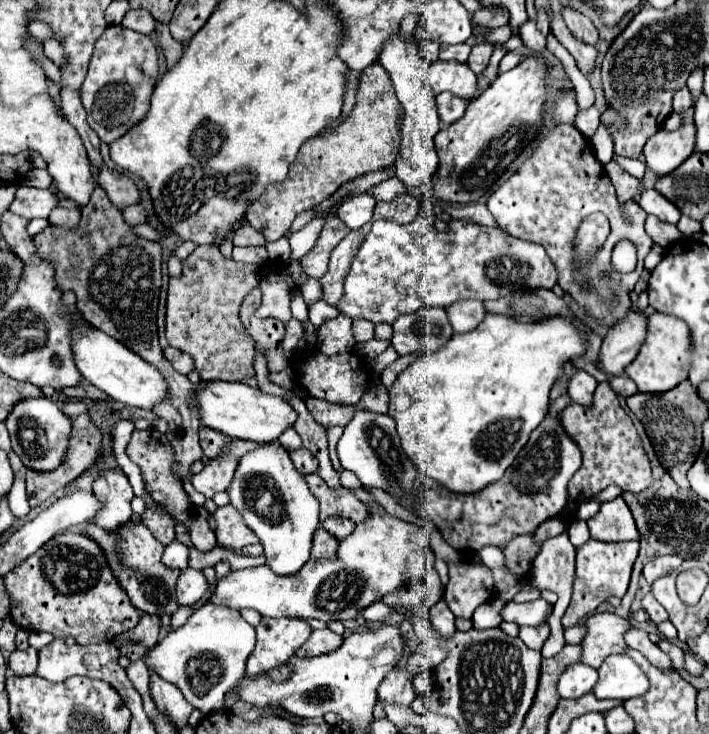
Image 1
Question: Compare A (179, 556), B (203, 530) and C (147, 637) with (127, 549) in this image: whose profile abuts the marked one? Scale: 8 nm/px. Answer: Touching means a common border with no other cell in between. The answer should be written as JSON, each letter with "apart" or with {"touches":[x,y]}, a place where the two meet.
{"A":{"touches":[164,563]},"B":"apart","C":{"touches":[151,614]}}

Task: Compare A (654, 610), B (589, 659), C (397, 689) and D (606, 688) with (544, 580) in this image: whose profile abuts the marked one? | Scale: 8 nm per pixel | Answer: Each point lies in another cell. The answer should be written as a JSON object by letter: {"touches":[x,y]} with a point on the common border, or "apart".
{"A":"apart","B":"apart","C":"apart","D":"apart"}

